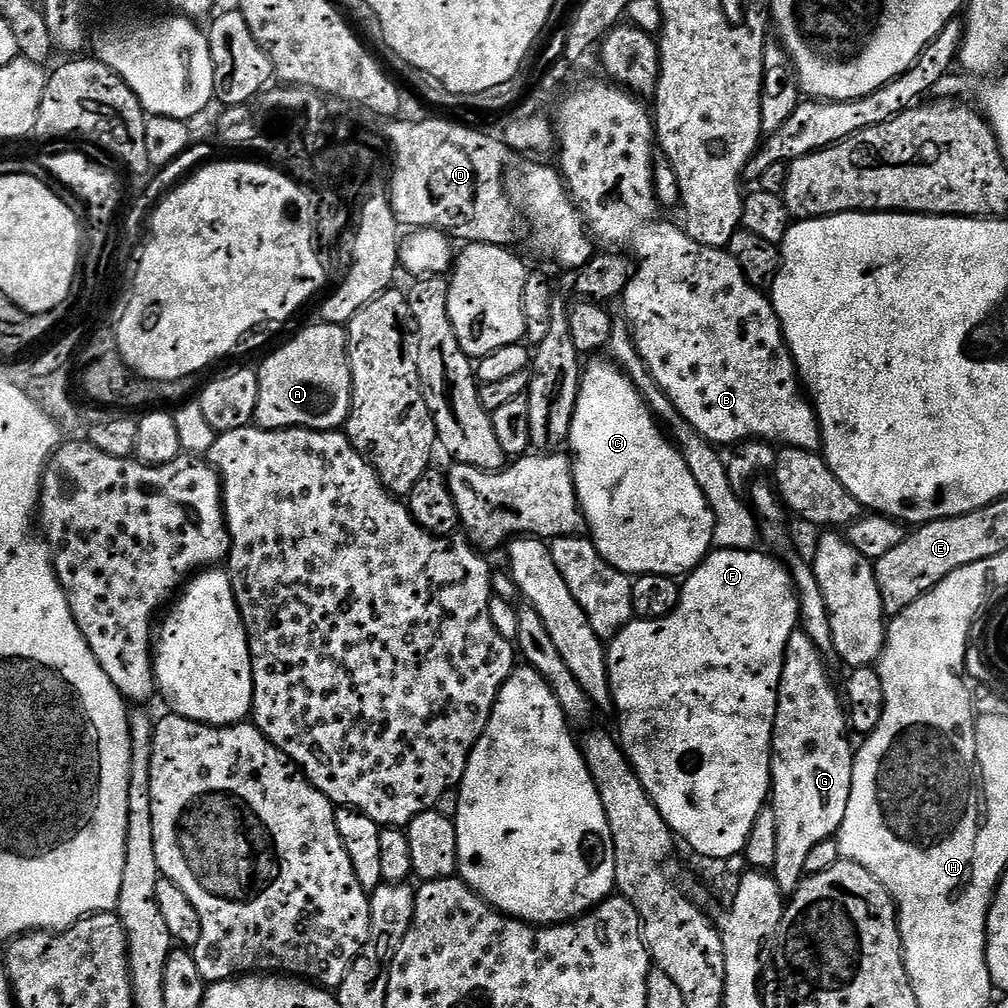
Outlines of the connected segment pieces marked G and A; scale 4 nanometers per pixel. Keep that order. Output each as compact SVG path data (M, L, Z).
M802 630L790 634L790 642L786 642L786 654L782 666L782 678L778 690L778 706L772 731L772 791L770 807L774 810L774 818L778 818L778 858L774 858L774 866L770 875L784 893L790 898L800 889L806 875L806 857L810 850L818 846L818 842L833 839L842 826L842 818L846 818L846 806L850 802L852 789L852 762L854 744L848 741L850 725L846 715L842 696L836 693L832 685L832 676L828 673L829 661L810 642L810 638Z
M315 322L309 328L304 328L289 344L281 346L277 352L272 352L264 360L264 365L259 365L258 375L258 406L256 407L255 423L261 428L313 428L319 432L334 432L343 429L348 423L348 415L352 409L352 375L350 374L350 362L348 361L348 333L341 325Z

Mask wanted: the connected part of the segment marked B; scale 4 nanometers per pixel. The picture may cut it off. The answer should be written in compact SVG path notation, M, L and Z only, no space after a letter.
M603 79L592 80L589 84L580 84L560 104L554 119L554 132L558 137L558 152L560 148L560 164L558 171L564 177L564 183L568 186L568 193L576 201L580 215L586 221L586 227L597 241L604 244L613 244L613 249L628 250L632 248L633 257L640 256L640 264L635 265L632 277L628 285L624 287L622 301L624 300L623 315L628 318L628 326L632 333L632 341L636 344L638 354L646 362L650 374L662 386L662 390L670 398L670 402L690 422L690 426L702 438L706 438L714 446L720 444L732 444L739 446L745 440L763 440L773 446L785 448L797 448L798 450L819 453L822 445L820 442L820 423L816 421L816 409L812 407L809 397L802 391L802 381L796 370L796 363L792 361L792 351L784 341L784 331L780 328L780 320L772 308L772 301L761 289L750 286L738 270L738 262L734 262L732 255L723 248L711 248L694 242L684 233L679 223L671 224L668 220L660 220L662 209L656 199L656 187L652 181L652 162L654 159L654 145L656 144L656 130L654 116L643 99L637 98L633 93Z

